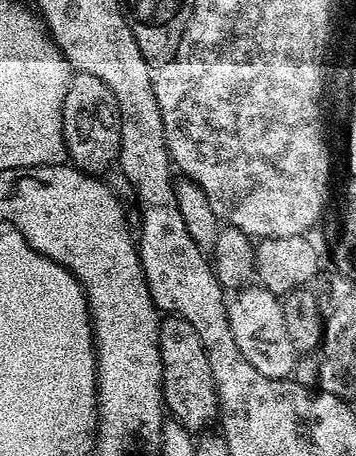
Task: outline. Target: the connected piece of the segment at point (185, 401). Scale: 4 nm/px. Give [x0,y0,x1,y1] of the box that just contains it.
[158,316,219,432]

